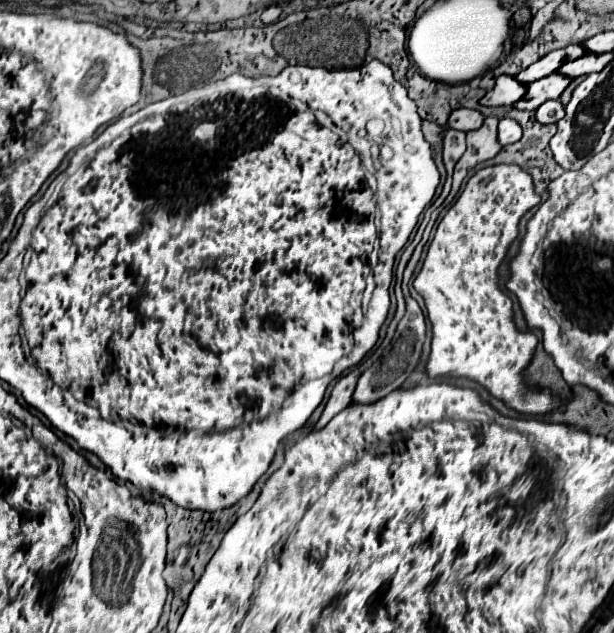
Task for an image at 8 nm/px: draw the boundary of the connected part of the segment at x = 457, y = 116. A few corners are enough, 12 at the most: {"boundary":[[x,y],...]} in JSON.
{"boundary":[[460,107],[450,113],[448,127],[458,131],[478,129],[480,111]]}

